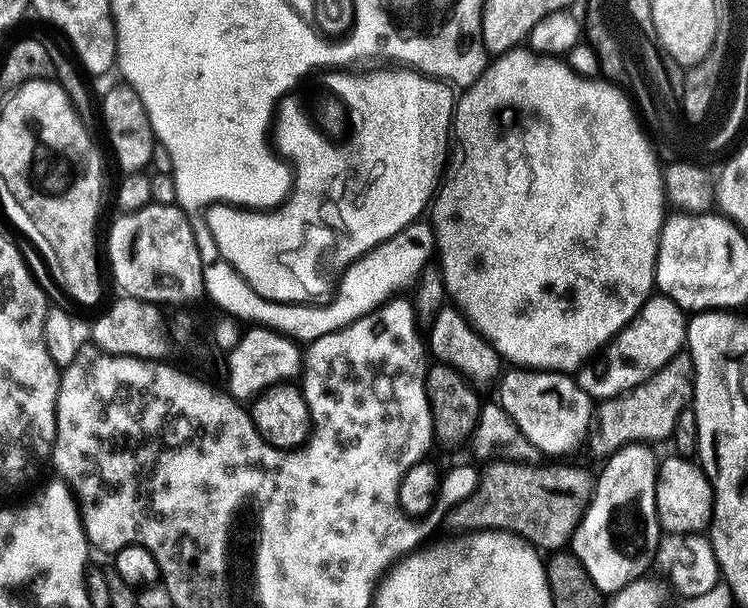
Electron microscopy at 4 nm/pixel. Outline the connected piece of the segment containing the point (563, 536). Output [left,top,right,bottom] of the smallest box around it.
[446,460,595,552]

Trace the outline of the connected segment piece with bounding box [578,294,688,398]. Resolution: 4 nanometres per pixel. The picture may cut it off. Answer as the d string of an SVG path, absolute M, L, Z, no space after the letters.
M653 294L648 297L646 303L638 310L638 314L624 327L617 336L612 337L606 345L608 361L604 364L601 372L595 372L592 366L579 369L578 383L583 392L591 394L596 398L607 398L609 396L622 396L629 392L634 386L644 384L646 378L650 378L662 366L666 366L685 347L688 338L688 320L685 309L679 308L674 301L663 294Z

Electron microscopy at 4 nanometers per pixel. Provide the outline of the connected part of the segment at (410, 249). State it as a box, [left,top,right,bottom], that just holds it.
[192,218,436,342]

